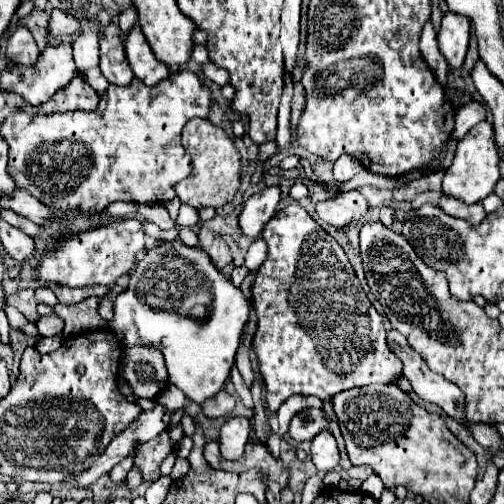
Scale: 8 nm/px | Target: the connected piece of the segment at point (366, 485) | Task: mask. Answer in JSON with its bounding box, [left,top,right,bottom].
[360,473,384,499]

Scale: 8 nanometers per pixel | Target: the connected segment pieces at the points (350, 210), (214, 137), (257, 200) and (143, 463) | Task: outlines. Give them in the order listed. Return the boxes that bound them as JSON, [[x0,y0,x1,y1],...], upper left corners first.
[[316,193,368,227],[174,119,240,207],[238,187,280,239],[134,433,170,481]]

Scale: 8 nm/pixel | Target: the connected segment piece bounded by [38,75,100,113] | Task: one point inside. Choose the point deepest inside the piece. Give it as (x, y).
(77, 94)

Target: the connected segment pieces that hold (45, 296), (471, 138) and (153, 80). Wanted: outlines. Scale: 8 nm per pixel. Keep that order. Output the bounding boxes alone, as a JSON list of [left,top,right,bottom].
[[34,287,58,307],[442,121,500,203],[124,25,170,87]]

